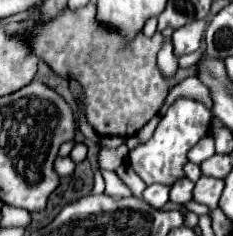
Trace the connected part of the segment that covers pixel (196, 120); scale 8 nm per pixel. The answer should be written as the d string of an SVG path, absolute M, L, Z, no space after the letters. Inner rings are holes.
M178 99L168 111L166 115L160 119L154 135L140 147L136 147L134 151L130 151L128 163L130 167L138 173L138 177L146 183L146 185L154 185L154 183L162 183L162 185L170 185L176 179L184 177L182 165L188 161L186 153L190 147L196 145L196 141L204 135L208 135L210 129L210 111L192 99Z

